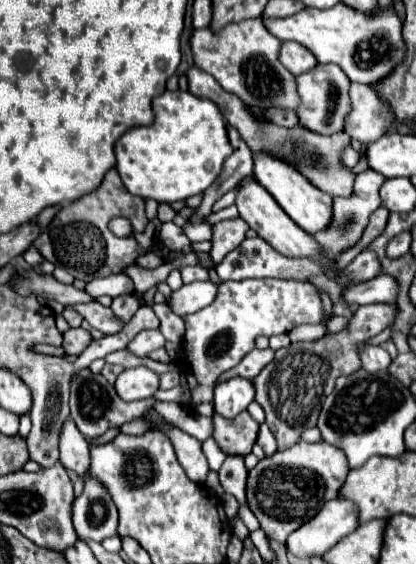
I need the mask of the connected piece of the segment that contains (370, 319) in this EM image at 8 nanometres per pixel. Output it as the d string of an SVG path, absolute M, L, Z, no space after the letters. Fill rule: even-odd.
M395 304L359 306L359 310L349 320L349 328L345 332L323 336L317 342L291 344L289 348L275 352L275 360L267 364L259 376L253 378L253 388L255 388L255 402L265 410L267 416L265 422L277 436L279 450L291 448L299 440L303 430L317 426L321 406L327 394L335 390L337 378L353 374L361 368L357 344L389 328L395 322L395 314L397 314Z

